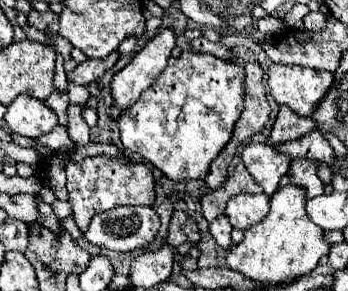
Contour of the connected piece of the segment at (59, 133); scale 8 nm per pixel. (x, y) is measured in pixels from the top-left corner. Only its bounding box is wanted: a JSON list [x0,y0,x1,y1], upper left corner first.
[37,125,73,149]

